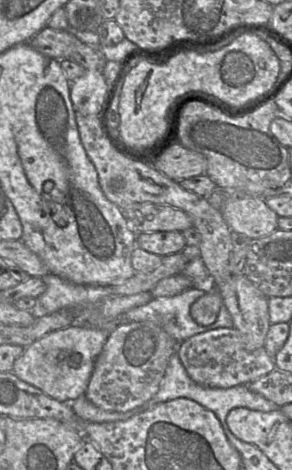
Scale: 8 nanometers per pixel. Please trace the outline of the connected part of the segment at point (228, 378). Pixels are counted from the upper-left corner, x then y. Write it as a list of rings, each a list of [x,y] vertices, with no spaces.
[[[219,327],[195,334],[180,342],[176,352],[189,377],[205,387],[230,388],[248,385],[276,369],[274,359],[268,355],[264,346],[248,351],[240,332],[234,327]]]

